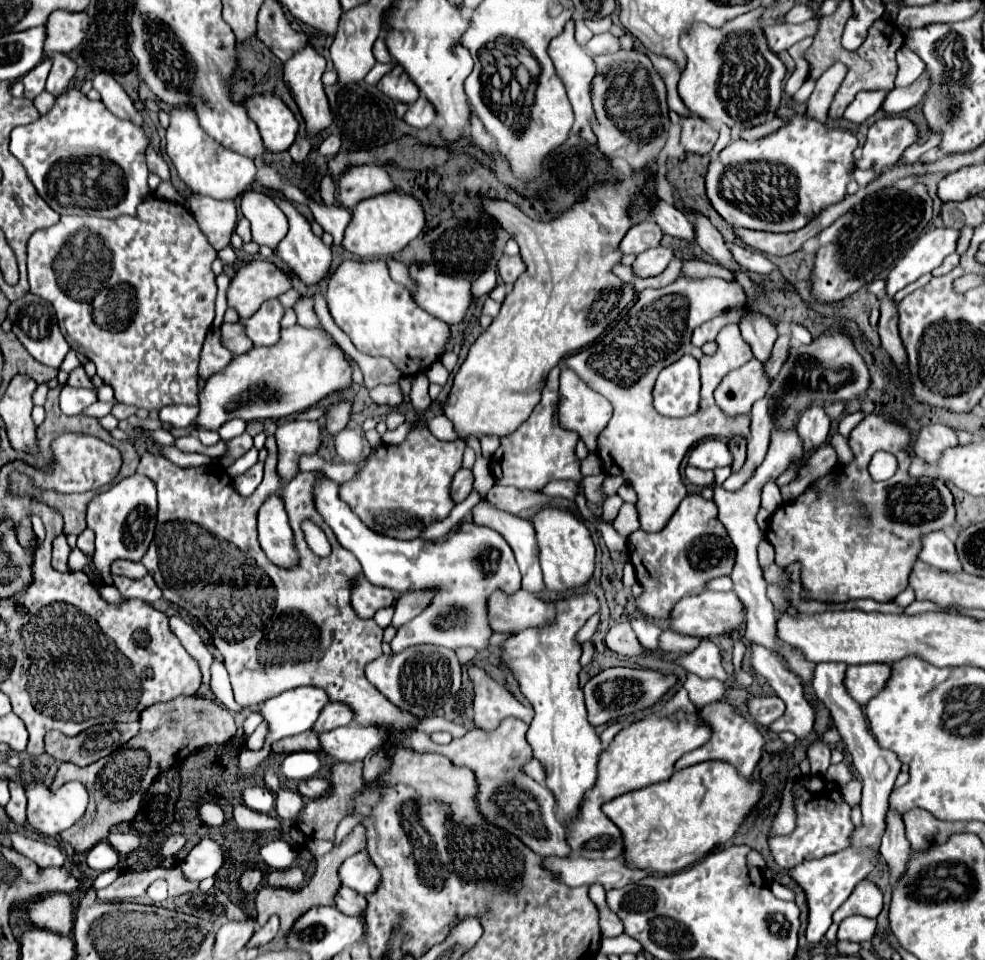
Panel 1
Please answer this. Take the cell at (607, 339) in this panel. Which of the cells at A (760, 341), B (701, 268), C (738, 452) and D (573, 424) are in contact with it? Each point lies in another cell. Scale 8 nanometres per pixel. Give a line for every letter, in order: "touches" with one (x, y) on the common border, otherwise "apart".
A: touches (744, 340)
B: touches (707, 275)
C: touches (737, 435)
D: touches (595, 390)

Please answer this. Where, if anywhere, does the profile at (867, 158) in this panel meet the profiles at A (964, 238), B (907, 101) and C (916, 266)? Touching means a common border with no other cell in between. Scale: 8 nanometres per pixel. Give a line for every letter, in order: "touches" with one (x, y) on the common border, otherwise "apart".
A: apart
B: touches (895, 115)
C: apart

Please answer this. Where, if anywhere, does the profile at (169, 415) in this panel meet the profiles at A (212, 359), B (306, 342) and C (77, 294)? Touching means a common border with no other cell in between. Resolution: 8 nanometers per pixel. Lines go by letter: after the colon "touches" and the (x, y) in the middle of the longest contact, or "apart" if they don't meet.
A: apart
B: touches (196, 416)
C: touches (178, 403)

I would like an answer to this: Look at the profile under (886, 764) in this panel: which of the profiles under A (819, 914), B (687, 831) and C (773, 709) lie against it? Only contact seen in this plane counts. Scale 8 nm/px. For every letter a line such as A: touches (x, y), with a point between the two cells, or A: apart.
A: touches (864, 849)
B: apart
C: apart

